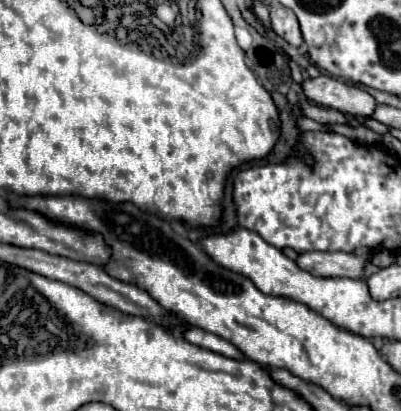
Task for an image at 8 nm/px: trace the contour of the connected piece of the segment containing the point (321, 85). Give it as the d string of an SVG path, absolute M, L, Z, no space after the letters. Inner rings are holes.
M319 75L317 79L303 81L303 91L309 101L339 109L341 113L353 117L371 117L377 105L375 97L369 95L367 91L359 87L349 87L327 75Z

